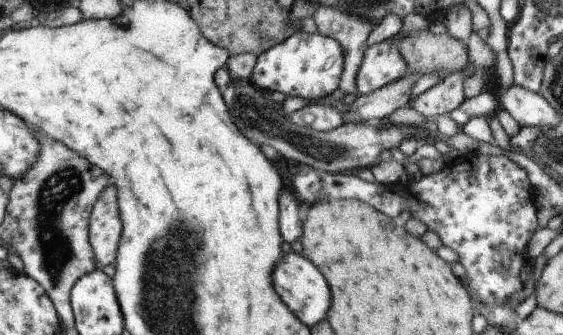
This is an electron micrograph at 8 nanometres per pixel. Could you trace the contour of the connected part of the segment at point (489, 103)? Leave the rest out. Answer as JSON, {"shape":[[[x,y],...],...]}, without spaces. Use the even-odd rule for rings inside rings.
{"shape":[[[489,89],[481,91],[477,96],[467,97],[449,113],[449,116],[460,127],[472,116],[487,118],[489,115],[495,115],[499,108],[495,100],[495,91]]]}

